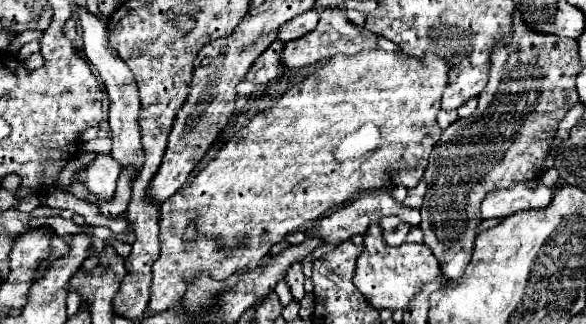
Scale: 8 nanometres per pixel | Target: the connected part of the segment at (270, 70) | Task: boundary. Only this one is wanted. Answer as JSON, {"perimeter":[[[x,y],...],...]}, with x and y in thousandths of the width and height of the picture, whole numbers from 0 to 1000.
{"perimeter":[[[468,127],[454,164],[447,176],[440,176],[433,188],[433,207],[427,207],[427,225],[420,225],[420,244],[413,244],[413,256],[406,256],[403,287],[406,293],[430,293],[433,275],[440,262],[454,262],[457,250],[478,238],[485,225],[485,213],[478,207],[478,151],[481,151],[481,127]]]}

